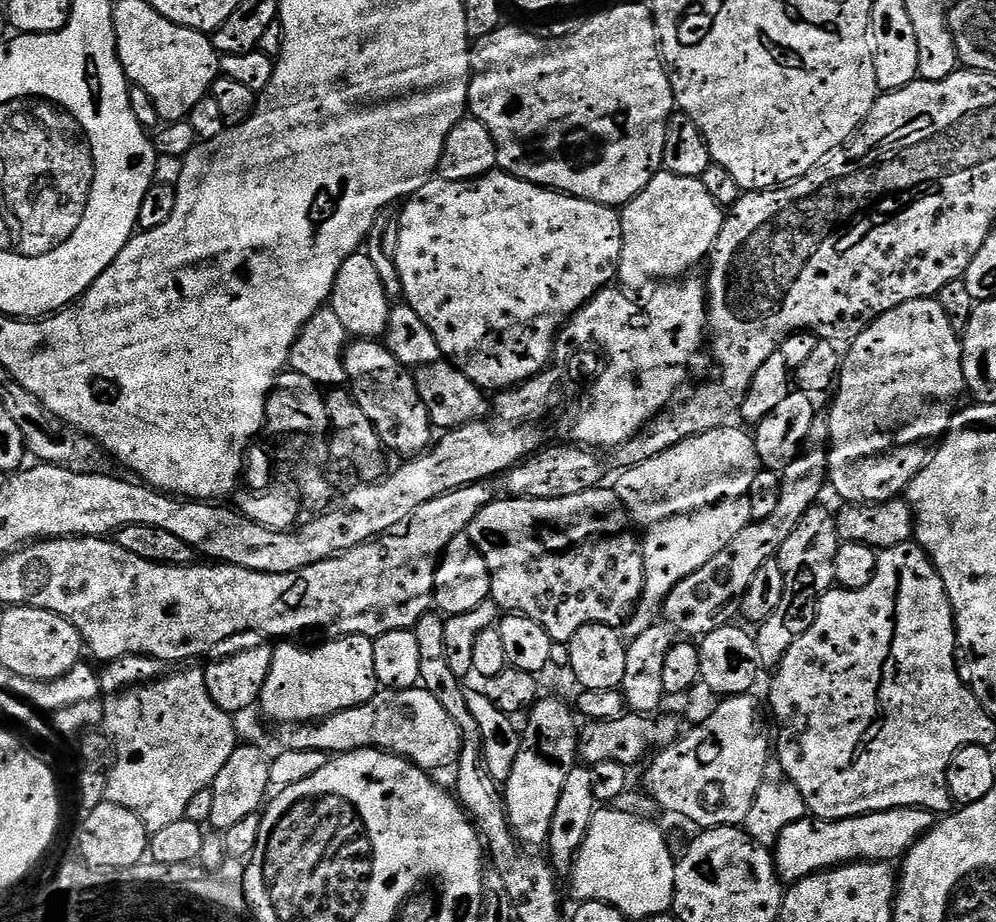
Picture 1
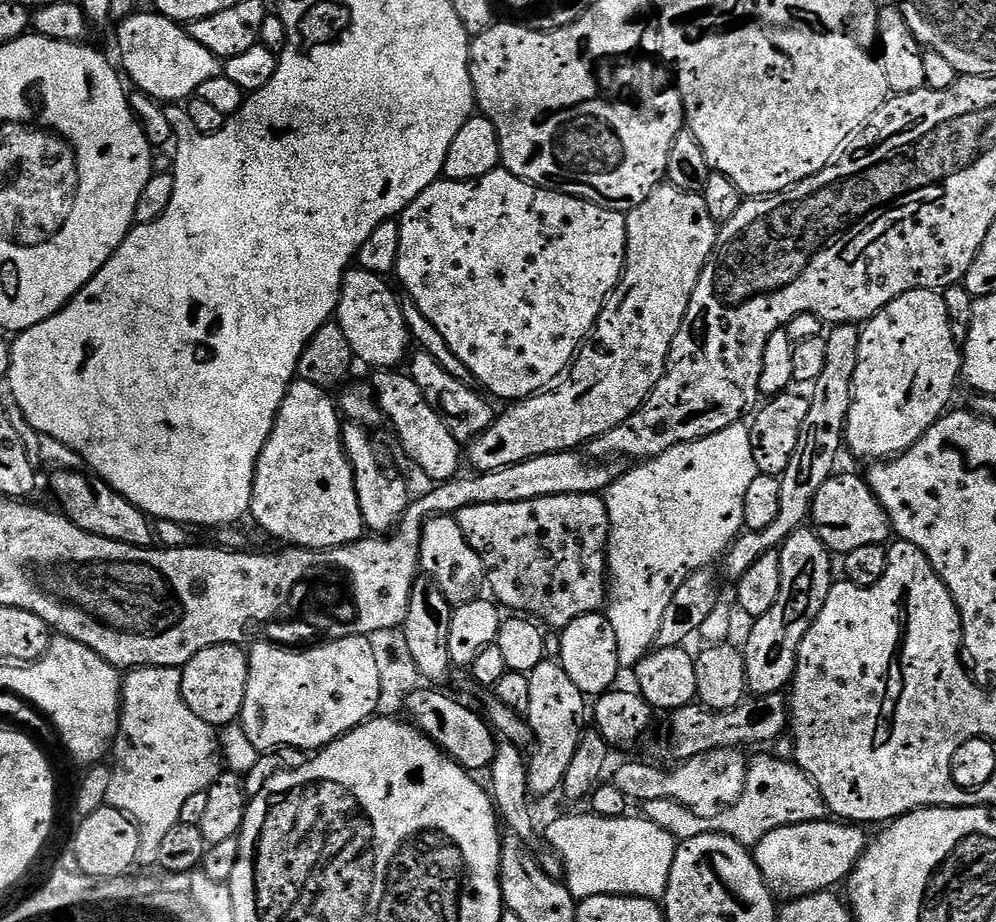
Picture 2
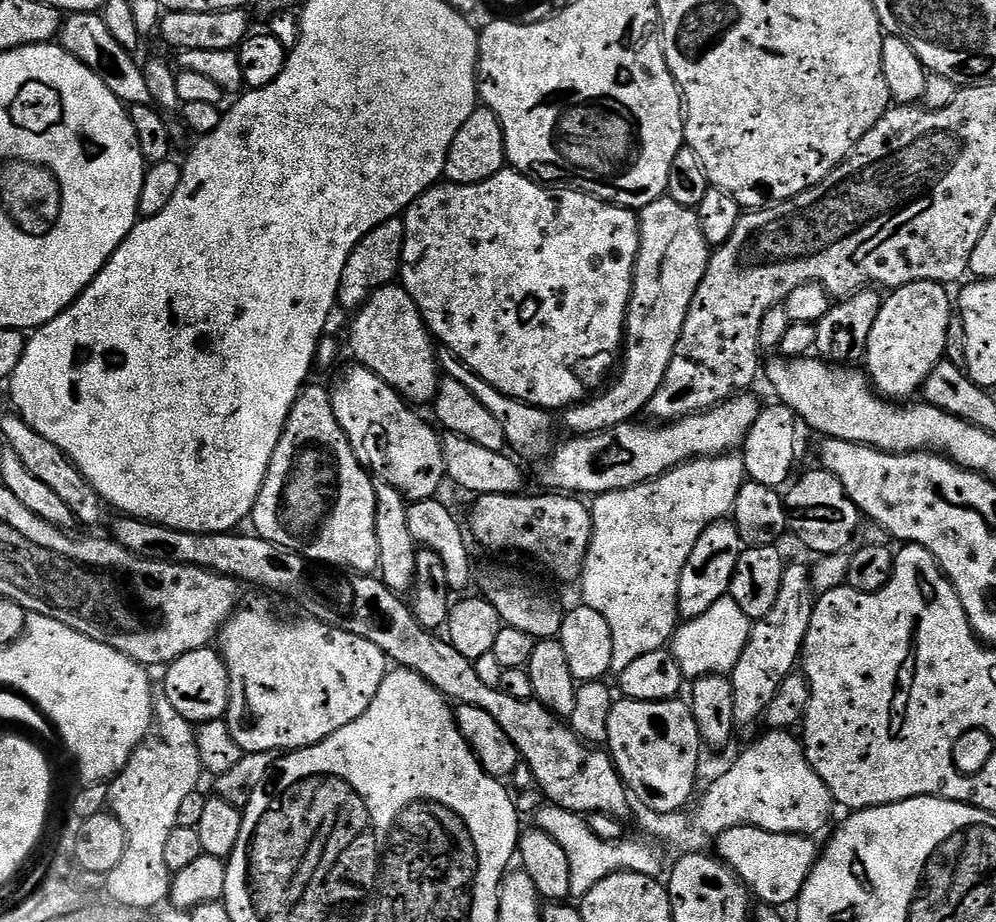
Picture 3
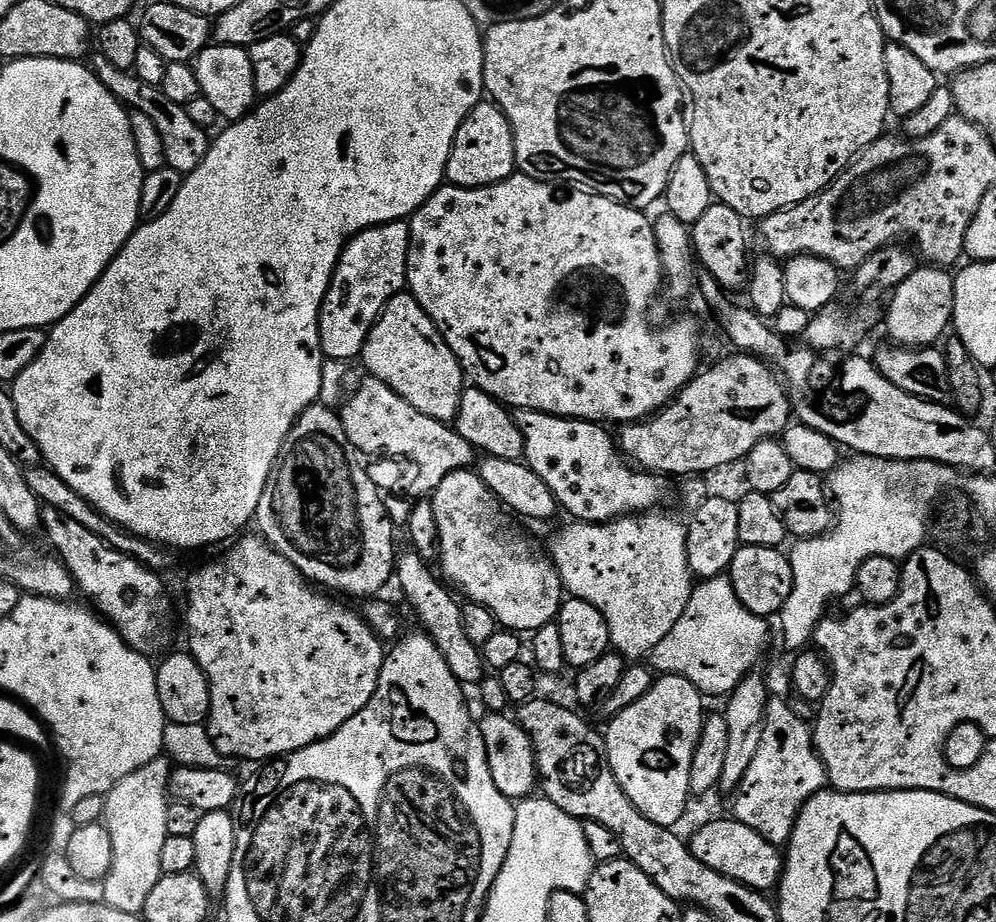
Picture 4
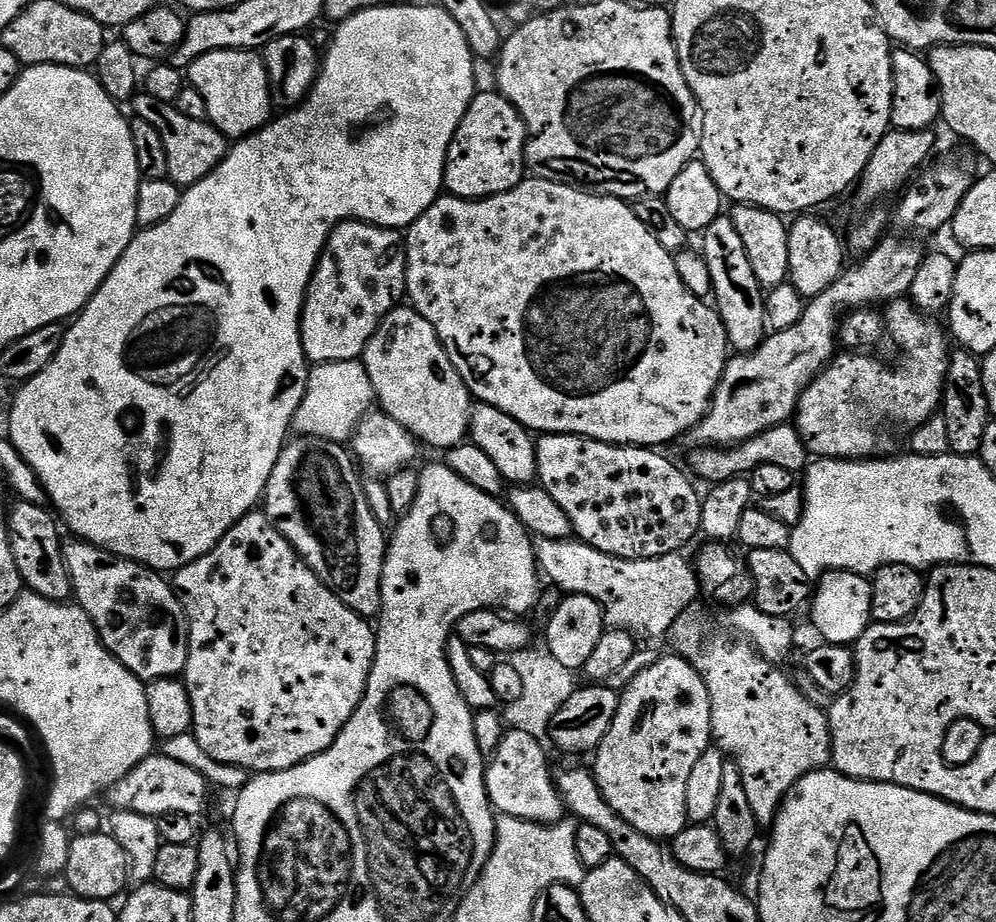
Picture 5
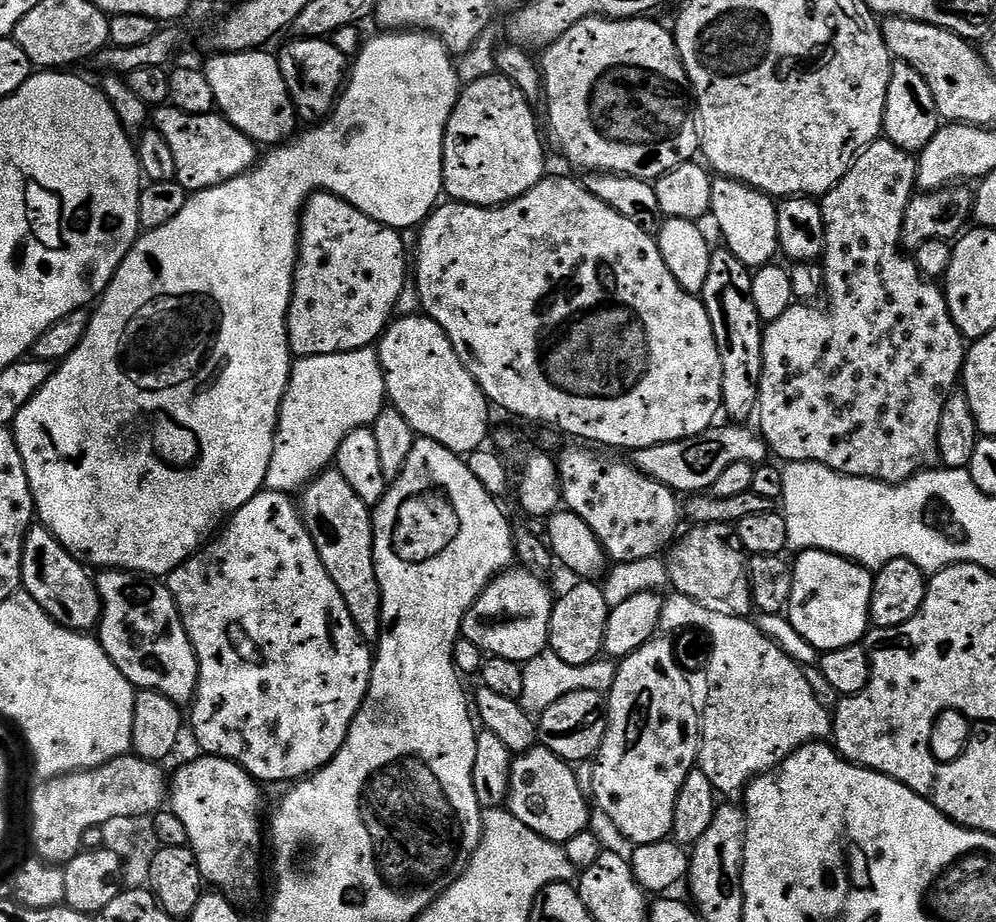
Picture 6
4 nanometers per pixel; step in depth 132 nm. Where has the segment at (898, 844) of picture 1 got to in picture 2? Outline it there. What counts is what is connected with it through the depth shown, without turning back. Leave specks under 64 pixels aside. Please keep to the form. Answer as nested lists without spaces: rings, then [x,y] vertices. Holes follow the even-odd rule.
[[[828,818],[802,822],[770,830],[770,834],[766,834],[751,849],[751,854],[777,901],[800,900],[815,892],[835,889],[835,884],[843,885],[847,881],[870,843],[870,836],[864,832],[867,831],[863,827],[851,822],[833,822]]]

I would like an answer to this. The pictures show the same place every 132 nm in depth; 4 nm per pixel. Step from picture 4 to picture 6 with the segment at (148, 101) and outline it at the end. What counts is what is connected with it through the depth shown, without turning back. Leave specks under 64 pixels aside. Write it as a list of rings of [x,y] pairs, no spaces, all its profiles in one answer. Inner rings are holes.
[[[160,106],[154,112],[154,126],[174,154],[175,179],[190,194],[230,182],[243,172],[251,172],[257,163],[258,145],[215,111],[195,116],[171,106]]]

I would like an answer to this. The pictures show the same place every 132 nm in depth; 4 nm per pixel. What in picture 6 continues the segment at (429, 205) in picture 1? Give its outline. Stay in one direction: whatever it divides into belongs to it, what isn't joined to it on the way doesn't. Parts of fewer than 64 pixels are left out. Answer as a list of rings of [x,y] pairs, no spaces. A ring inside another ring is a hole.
[[[551,176],[539,180],[529,192],[522,194],[516,200],[511,200],[508,204],[485,206],[483,204],[444,202],[432,209],[432,215],[424,221],[419,229],[421,232],[420,241],[416,244],[416,260],[414,256],[414,280],[416,276],[414,287],[420,294],[421,309],[434,322],[438,322],[438,326],[442,326],[442,330],[450,338],[458,358],[462,358],[466,370],[470,370],[470,374],[476,379],[477,386],[483,390],[489,401],[495,407],[497,404],[498,407],[505,408],[512,416],[521,416],[522,419],[533,420],[536,424],[549,424],[550,427],[557,428],[558,431],[565,432],[568,436],[577,436],[578,439],[589,440],[592,444],[605,444],[608,448],[628,448],[627,450],[658,446],[702,434],[707,428],[711,428],[717,423],[716,415],[719,417],[722,412],[722,358],[718,354],[718,342],[714,342],[714,326],[710,326],[710,314],[706,314],[703,299],[699,295],[687,292],[682,286],[678,286],[674,274],[670,274],[670,270],[662,258],[657,237],[653,233],[642,230],[642,226],[634,226],[634,222],[630,222],[630,218],[626,218],[622,214],[618,214],[618,210],[606,206],[606,202],[602,202],[594,193],[588,191],[581,181],[579,184],[578,181],[567,180],[564,176]]]

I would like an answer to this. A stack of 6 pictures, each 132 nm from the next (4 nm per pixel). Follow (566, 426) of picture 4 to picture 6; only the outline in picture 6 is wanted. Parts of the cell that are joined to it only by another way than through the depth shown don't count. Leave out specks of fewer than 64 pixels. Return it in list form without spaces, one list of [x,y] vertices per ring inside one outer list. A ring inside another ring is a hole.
[[[576,448],[573,452],[559,453],[558,463],[563,507],[578,514],[594,530],[609,561],[625,564],[660,556],[677,539],[680,516],[682,520],[677,493],[639,472],[631,462],[623,464],[608,456],[591,456]]]

